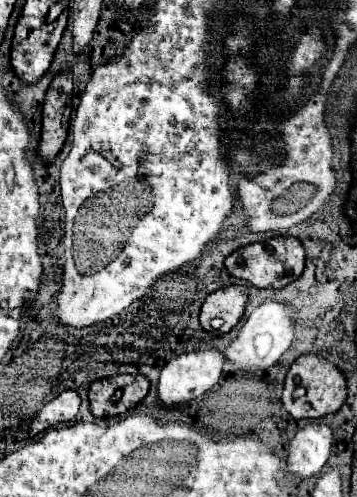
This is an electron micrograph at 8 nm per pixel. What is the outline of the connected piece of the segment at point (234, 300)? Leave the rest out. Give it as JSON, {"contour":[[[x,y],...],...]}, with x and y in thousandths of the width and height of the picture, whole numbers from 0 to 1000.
{"contour":[[[641,575],[625,584],[608,584],[585,592],[563,616],[563,660],[574,668],[591,668],[585,648],[597,640],[625,640],[625,672],[636,672],[681,636],[692,612],[692,579],[686,575]]]}

